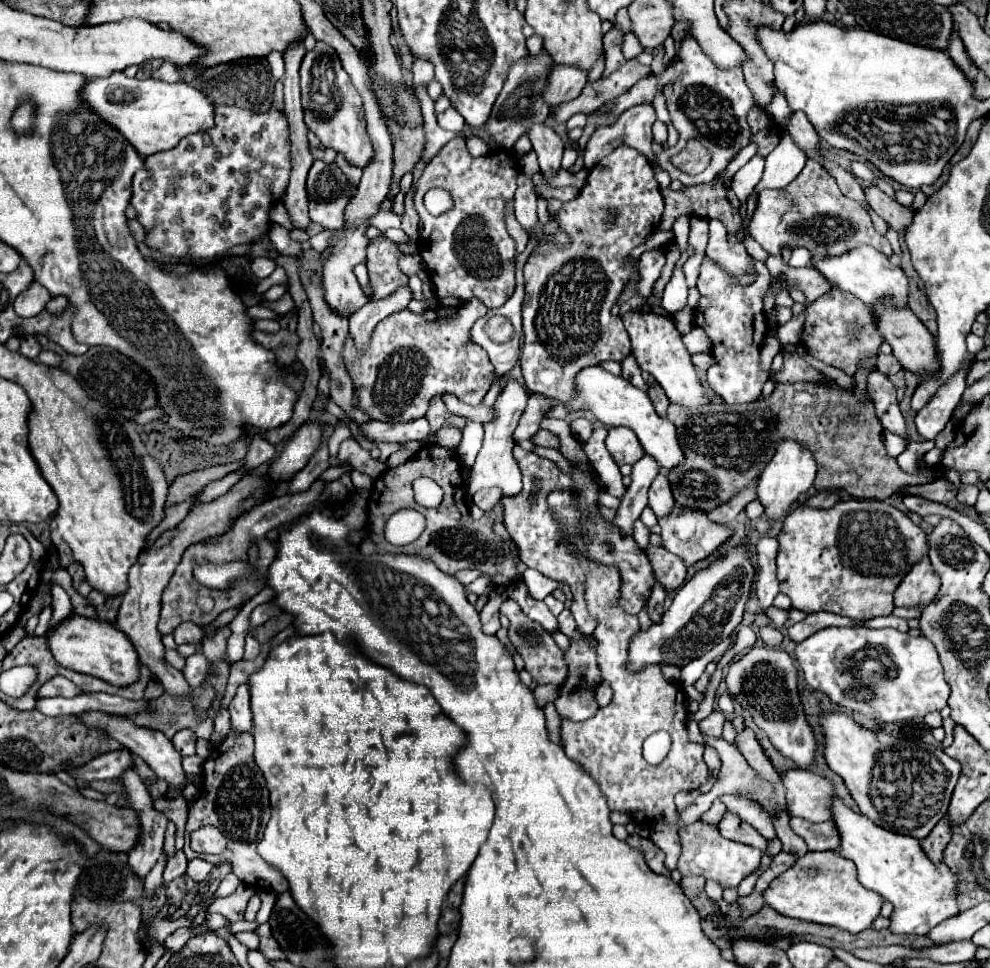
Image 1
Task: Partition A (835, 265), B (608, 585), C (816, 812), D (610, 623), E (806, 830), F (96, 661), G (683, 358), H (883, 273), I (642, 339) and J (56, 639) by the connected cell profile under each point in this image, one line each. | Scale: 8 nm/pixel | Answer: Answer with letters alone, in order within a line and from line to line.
A H
B D
C
E
F J
G I

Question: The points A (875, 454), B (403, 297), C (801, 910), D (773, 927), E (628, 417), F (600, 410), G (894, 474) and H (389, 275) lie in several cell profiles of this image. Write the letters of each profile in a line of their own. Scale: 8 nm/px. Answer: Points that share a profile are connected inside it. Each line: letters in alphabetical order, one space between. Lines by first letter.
A G
B
C
D
E F
H

